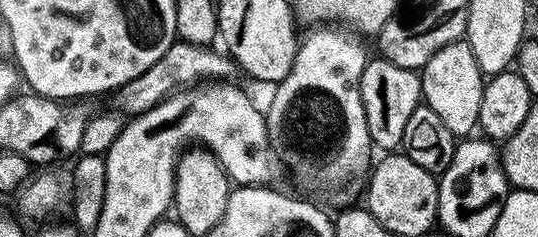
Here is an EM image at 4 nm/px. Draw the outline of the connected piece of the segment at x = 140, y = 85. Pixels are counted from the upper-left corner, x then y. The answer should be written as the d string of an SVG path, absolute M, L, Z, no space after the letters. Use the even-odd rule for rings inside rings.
M176 41L168 51L165 51L165 55L157 63L153 63L153 66L149 67L148 71L130 80L129 83L123 84L114 92L113 98L115 97L116 105L114 108L118 112L132 117L151 110L172 93L194 86L199 82L225 81L232 78L229 76L232 75L233 71L236 72L237 67L231 57L224 52L220 51L219 53L213 50L214 48L208 46ZM127 97L131 97L131 101L127 101Z

